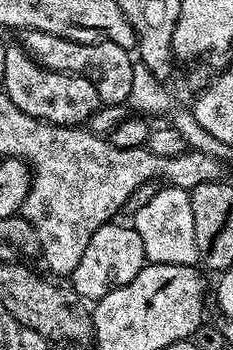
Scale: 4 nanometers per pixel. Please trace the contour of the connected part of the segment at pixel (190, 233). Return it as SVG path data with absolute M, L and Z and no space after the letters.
M170 185L161 188L163 189L138 207L137 214L131 220L131 228L141 240L140 252L146 262L154 265L197 265L199 256L190 192Z

